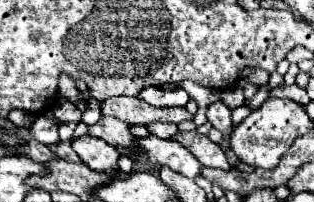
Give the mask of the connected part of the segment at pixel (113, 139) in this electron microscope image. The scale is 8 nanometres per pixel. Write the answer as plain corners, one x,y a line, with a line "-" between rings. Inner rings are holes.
101,117
97,125
91,125
89,127
89,135
93,137
99,137
103,141
107,141
109,145
115,145
115,147
131,147
135,145
135,135
131,133
131,125
127,125
125,121
117,119
117,117

